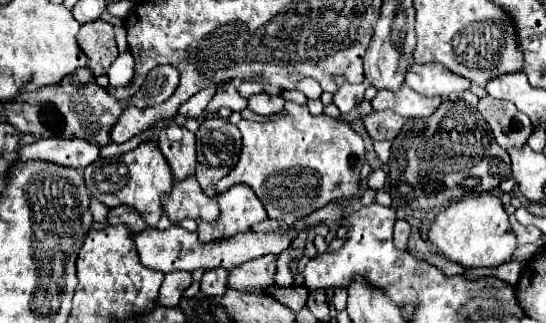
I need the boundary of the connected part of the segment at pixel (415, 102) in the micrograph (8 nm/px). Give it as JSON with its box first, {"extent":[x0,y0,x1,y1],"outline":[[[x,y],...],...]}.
{"extent":[371,85,441,119],"outline":[[[403,85],[399,93],[391,93],[385,89],[377,91],[371,105],[375,111],[389,109],[405,119],[411,119],[411,117],[431,115],[441,105],[441,97],[423,97],[423,95],[415,93],[411,87]]]}

